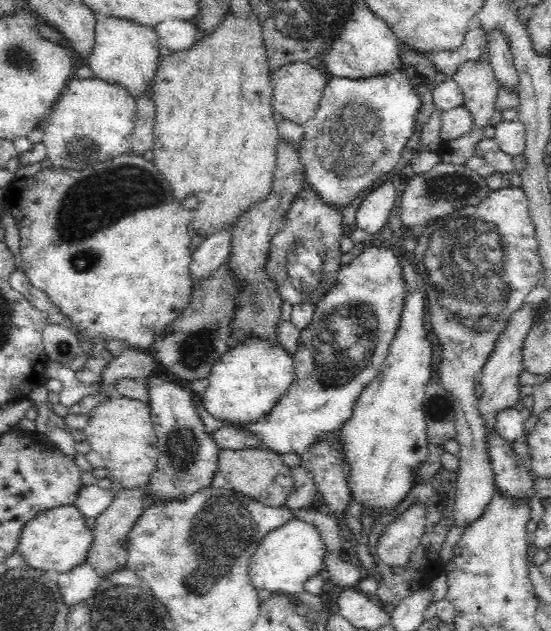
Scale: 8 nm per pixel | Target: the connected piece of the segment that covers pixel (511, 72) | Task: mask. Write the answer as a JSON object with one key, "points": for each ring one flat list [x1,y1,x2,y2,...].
{"points":[[490,31,487,38,488,63,494,71,499,87,509,88,516,93,519,89,519,78,507,40,500,31]]}

